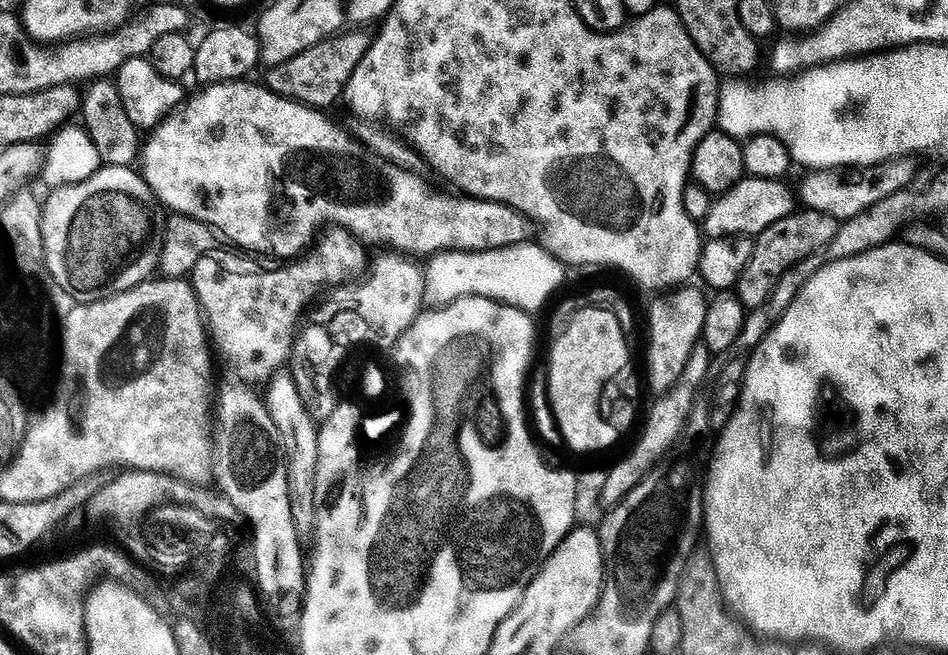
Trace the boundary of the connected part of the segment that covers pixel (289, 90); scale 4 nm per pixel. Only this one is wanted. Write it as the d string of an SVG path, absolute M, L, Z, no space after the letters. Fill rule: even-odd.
M356 30L360 32L352 33L345 31L341 40L325 38L321 40L319 44L314 45L312 48L306 49L305 52L294 57L292 60L286 61L284 64L280 64L273 67L268 72L268 80L266 80L267 87L272 89L280 96L284 96L286 99L296 100L298 103L306 104L312 108L321 110L328 110L331 104L341 103L342 97L345 95L348 80L352 77L352 72L358 66L360 59L367 54L368 45L370 43L370 36L362 32L364 30Z

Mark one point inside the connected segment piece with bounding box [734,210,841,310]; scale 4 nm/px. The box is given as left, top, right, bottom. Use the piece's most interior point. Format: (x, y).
(781, 247)

